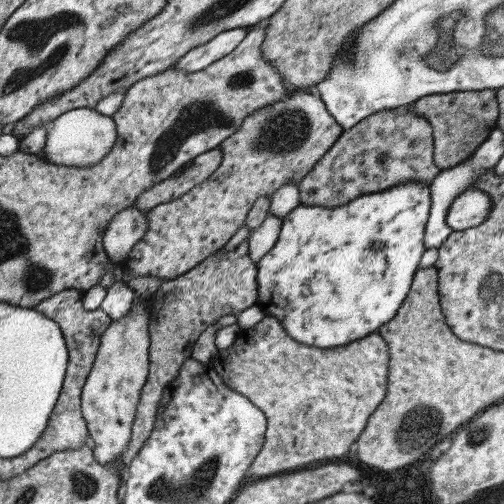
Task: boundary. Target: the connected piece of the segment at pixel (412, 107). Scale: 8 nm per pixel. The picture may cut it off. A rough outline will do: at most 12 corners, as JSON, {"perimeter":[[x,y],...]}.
{"perimeter":[[497,89],[428,95],[439,168],[466,160],[497,128]]}

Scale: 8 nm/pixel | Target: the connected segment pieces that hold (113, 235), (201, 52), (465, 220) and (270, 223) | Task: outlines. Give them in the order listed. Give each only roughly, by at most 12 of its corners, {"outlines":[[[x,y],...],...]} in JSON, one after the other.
{"outlines":[[[128,207],[104,231],[104,250],[120,263],[148,229],[149,212]],[[249,28],[220,31],[172,68],[191,74],[231,52]],[[470,187],[452,201],[453,231],[478,226],[490,213],[490,196]],[[269,212],[247,238],[248,254],[258,263],[276,244],[282,217]]]}

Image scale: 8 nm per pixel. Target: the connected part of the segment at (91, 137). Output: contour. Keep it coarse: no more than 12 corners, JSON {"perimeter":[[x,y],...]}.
{"perimeter":[[68,110],[48,124],[43,160],[94,165],[116,144],[113,117]]}

